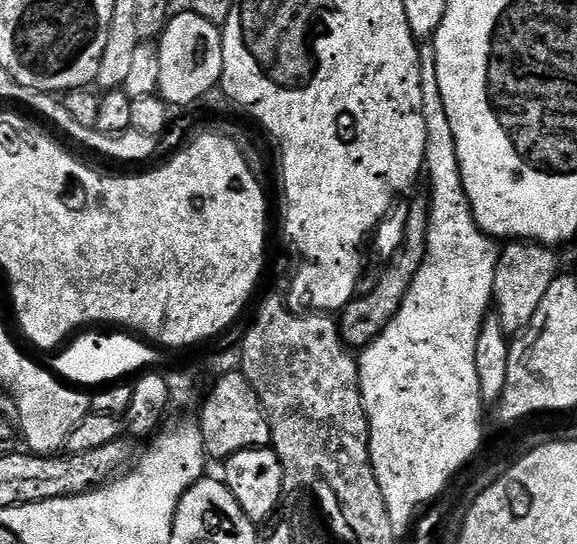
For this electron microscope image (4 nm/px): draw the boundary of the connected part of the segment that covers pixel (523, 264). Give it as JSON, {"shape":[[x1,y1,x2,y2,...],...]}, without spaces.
{"shape":[[523,240,507,243,497,255,495,276,493,309,494,316,499,320,504,333,516,336,523,333,534,318,538,306,545,298,550,284,556,277,555,251,544,247,540,243,527,243]]}

